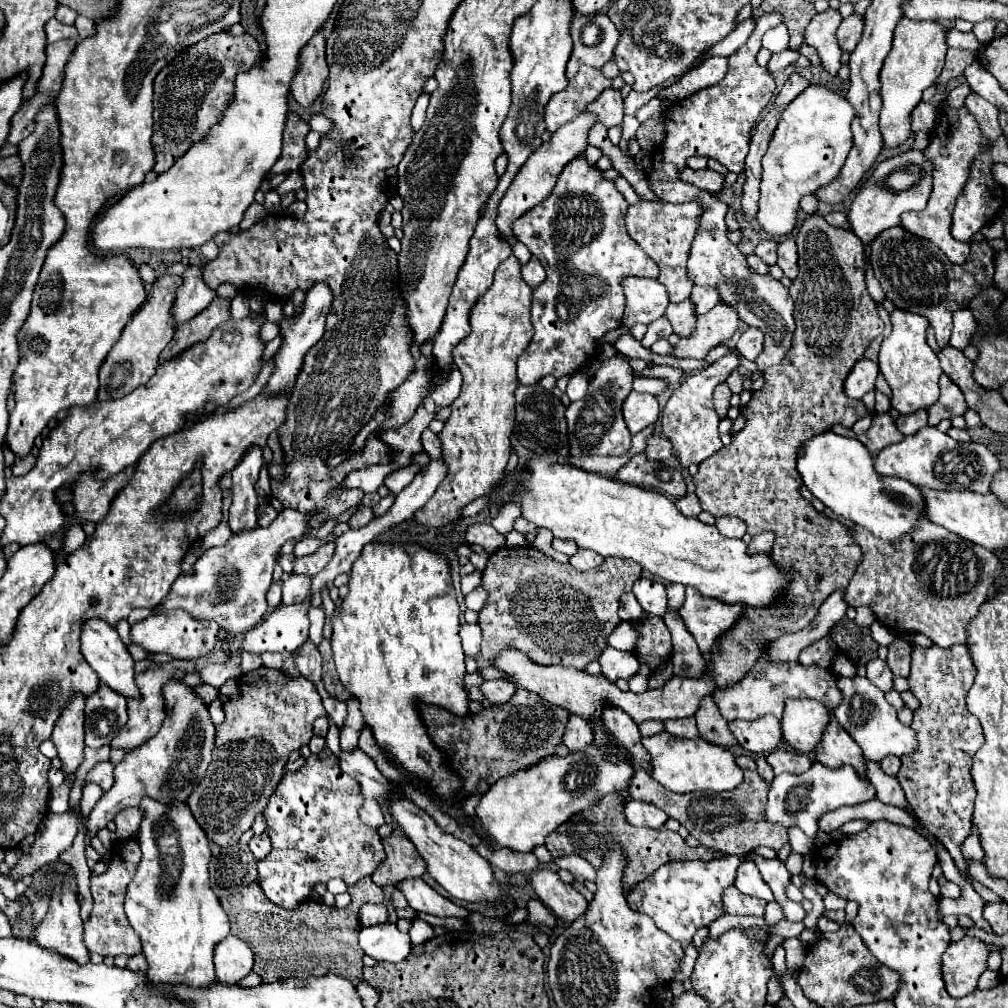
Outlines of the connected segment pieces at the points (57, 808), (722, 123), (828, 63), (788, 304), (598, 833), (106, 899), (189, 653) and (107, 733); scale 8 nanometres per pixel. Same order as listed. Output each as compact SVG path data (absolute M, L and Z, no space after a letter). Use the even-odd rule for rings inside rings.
M67 774L63 784L51 792L49 798L49 810L51 812L67 812L69 810L69 792L75 784L75 774Z
M771 12L763 16L751 16L755 22L753 34L749 40L729 56L729 72L727 76L705 90L699 90L691 94L685 100L675 102L669 106L665 112L665 126L667 126L667 136L663 140L663 146L653 152L655 166L649 174L653 192L659 194L663 202L687 202L691 198L699 196L699 188L685 184L679 180L679 170L685 168L685 160L689 156L705 156L717 160L730 172L736 174L744 171L745 156L749 150L749 128L753 122L759 118L759 114L765 110L769 104L773 92L775 92L775 80L769 74L767 68L761 68L755 60L759 48L761 48L761 38L767 30L783 24L783 14ZM731 116L737 116L737 122L729 120Z
M827 8L825 12L819 12L807 26L805 42L817 48L823 68L835 76L841 68L841 46L837 42L837 28L843 22L841 12L835 8Z
M703 192L703 206L707 206L703 214L703 222L699 226L699 234L695 236L695 242L691 246L691 258L687 262L689 278L695 284L705 286L719 286L721 300L735 306L739 312L739 318L745 320L749 326L757 326L765 332L765 346L763 352L757 356L755 364L763 372L769 366L775 366L783 362L791 348L795 322L793 322L793 298L789 294L789 288L785 288L779 280L773 276L759 276L751 272L751 268L745 262L745 256L737 250L735 244L727 240L727 226L725 226L725 214L727 206L711 196L709 192Z
M607 794L607 798L601 798L597 806L591 806L575 816L571 816L559 830L551 832L547 836L547 850L551 856L565 856L565 854L577 854L589 860L595 868L603 864L607 844L615 840L623 848L623 856L627 858L627 866L623 870L623 886L625 890L633 890L637 884L641 884L647 876L651 876L659 866L665 862L675 860L715 860L723 858L725 854L719 850L705 850L705 846L691 848L685 844L685 840L679 836L679 832L673 832L665 826L653 830L653 828L637 828L631 826L625 818L625 802L619 794Z
M127 838L117 846L117 850L111 854L111 862L101 876L91 876L91 894L93 894L93 912L89 920L85 922L85 944L89 952L97 952L101 956L135 956L141 952L141 938L131 930L131 924L127 922L127 916L123 912L123 900L125 900L125 888L129 880L133 878L137 864L141 858L139 842L137 838Z
M175 610L171 614L159 612L159 614L151 614L149 618L137 622L131 626L131 642L139 644L141 648L149 650L149 652L161 652L161 654L169 654L173 658L187 658L187 660L197 660L201 656L207 656L215 644L217 644L217 630L219 626L215 626L215 622L207 622L207 620L195 620L191 618L189 612L183 610Z
M101 684L85 706L85 744L93 750L111 744L127 722L127 698Z

